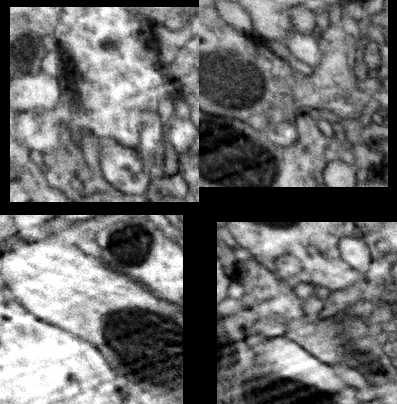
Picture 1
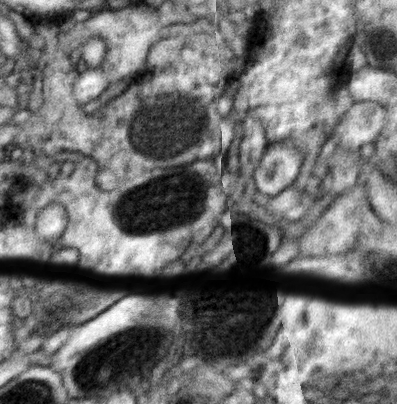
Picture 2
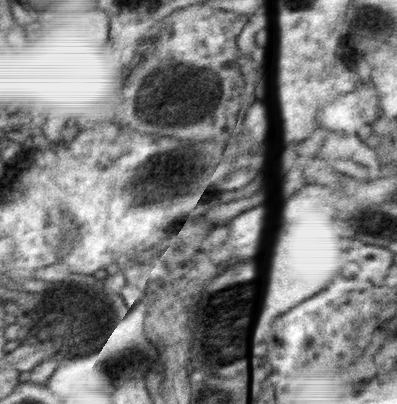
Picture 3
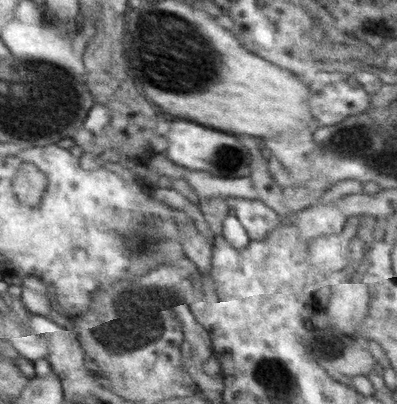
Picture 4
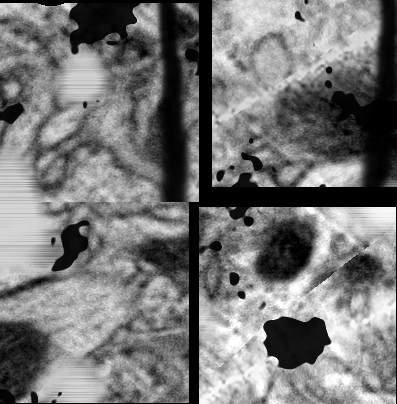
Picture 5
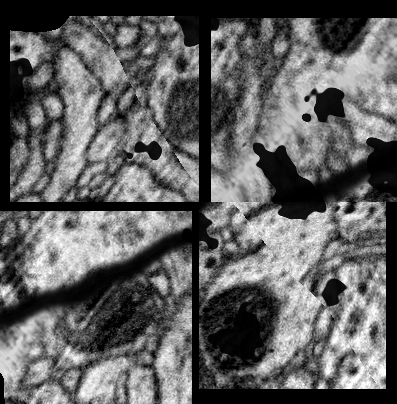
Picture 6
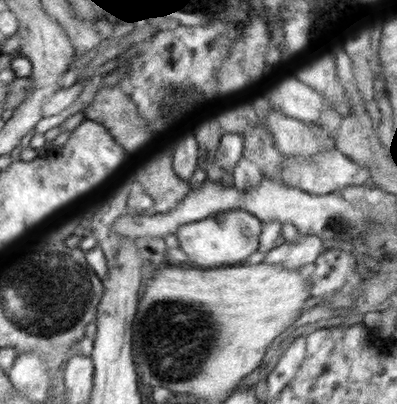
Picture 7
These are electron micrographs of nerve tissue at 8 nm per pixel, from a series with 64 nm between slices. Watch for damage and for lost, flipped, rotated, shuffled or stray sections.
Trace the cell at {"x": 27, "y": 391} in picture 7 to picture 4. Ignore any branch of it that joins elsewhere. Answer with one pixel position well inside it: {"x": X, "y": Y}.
{"x": 35, "y": 32}

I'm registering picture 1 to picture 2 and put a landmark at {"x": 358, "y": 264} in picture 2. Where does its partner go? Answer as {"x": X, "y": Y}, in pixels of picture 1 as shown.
{"x": 16, "y": 252}

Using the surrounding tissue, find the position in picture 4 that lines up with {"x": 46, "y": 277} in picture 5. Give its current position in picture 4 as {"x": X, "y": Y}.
{"x": 226, "y": 133}

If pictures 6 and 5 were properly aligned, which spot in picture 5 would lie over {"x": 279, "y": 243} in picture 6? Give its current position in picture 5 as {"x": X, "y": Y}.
{"x": 61, "y": 318}

